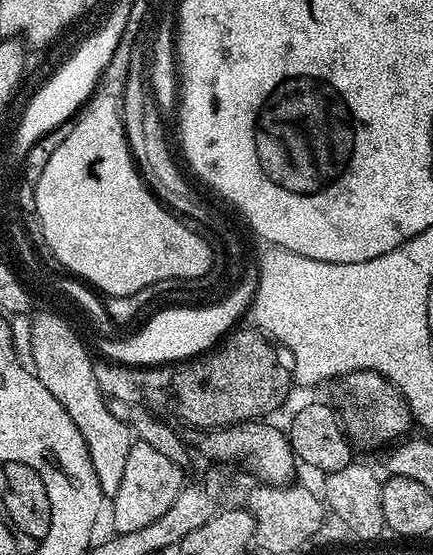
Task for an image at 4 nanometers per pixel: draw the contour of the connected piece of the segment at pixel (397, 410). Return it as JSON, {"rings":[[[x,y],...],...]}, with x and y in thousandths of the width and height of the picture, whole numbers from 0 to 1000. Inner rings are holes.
{"rings":[[[806,670],[781,686],[788,762],[813,798],[838,807],[891,809],[952,777],[949,741],[935,717],[880,674]],[[792,741],[792,742],[790,742]],[[949,771],[949,773],[947,773]]]}

